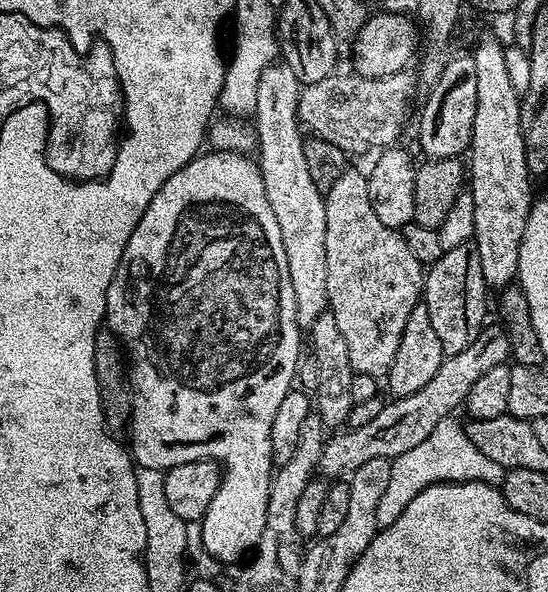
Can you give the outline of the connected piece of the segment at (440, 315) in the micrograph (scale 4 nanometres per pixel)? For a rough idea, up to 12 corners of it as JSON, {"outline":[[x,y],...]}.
{"outline":[[475,245],[427,267],[422,300],[445,355],[484,329]]}

